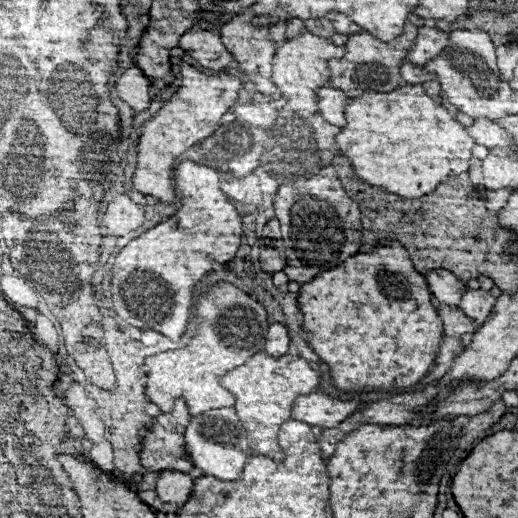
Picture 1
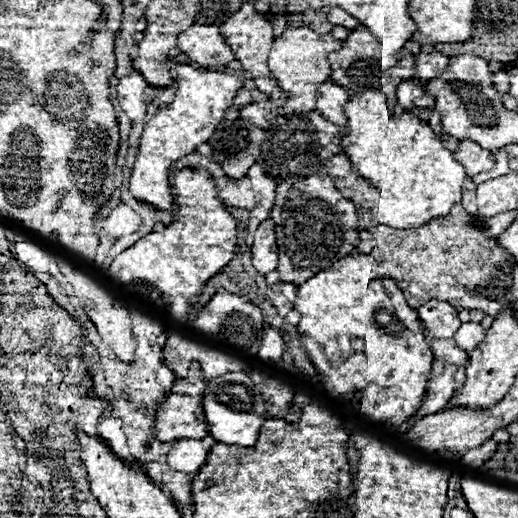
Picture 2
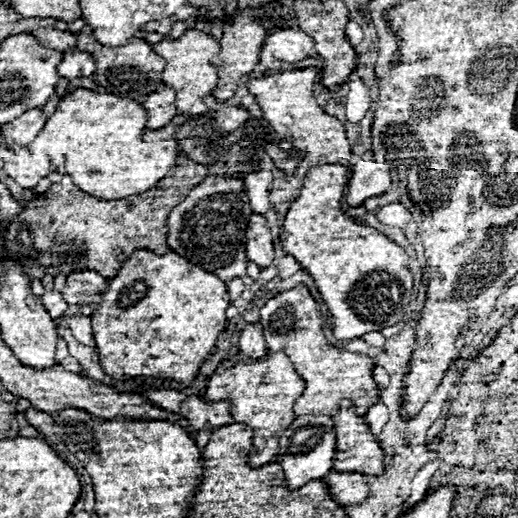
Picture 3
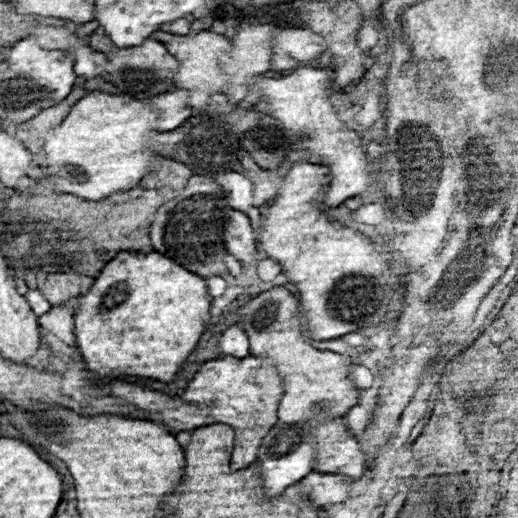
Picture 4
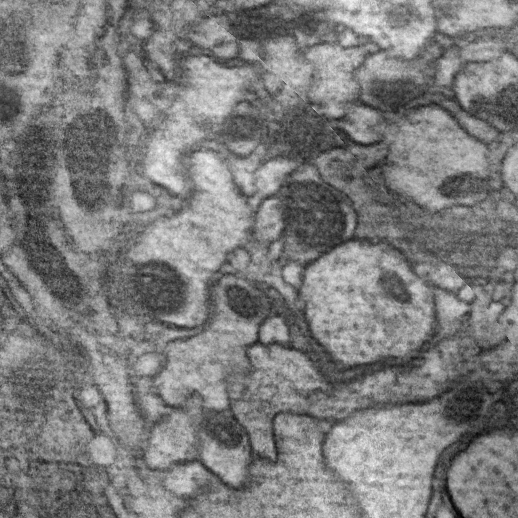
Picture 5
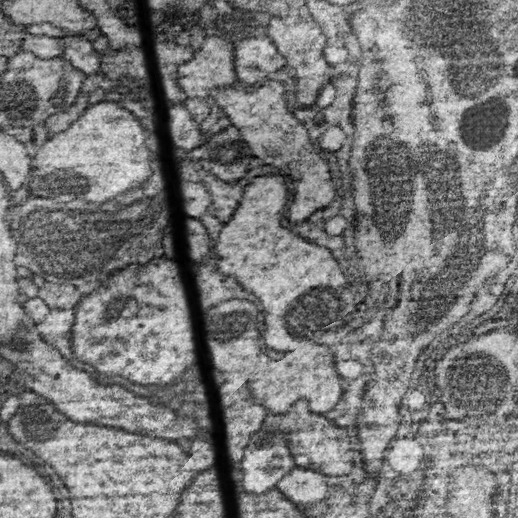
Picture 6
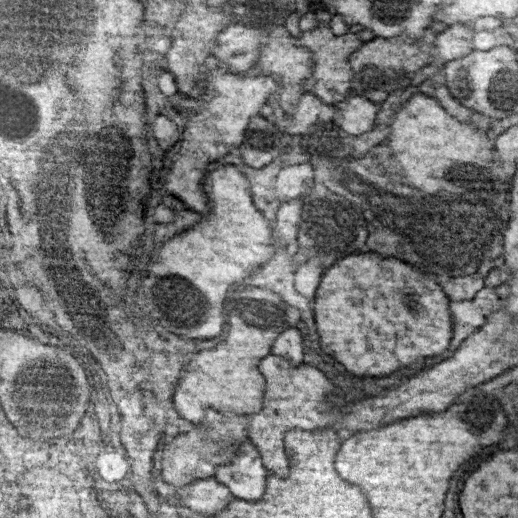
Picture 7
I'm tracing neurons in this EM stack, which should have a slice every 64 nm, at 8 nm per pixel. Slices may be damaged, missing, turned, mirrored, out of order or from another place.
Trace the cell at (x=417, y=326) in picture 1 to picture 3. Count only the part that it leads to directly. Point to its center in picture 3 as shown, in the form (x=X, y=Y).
(x=161, y=317)

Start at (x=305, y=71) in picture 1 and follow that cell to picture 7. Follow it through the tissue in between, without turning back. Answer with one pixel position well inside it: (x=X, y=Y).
(x=332, y=80)

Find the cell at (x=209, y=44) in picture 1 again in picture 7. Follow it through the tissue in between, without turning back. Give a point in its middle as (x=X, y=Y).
(x=239, y=45)

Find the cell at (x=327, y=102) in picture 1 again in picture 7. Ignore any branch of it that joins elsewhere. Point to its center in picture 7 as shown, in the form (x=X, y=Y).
(x=355, y=116)

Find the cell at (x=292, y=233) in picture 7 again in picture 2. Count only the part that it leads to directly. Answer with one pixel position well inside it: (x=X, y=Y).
(x=264, y=252)

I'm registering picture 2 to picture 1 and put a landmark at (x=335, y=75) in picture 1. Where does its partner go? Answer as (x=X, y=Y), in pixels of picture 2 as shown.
(x=331, y=69)

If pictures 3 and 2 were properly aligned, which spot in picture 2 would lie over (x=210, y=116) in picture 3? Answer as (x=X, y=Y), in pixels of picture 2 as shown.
(x=286, y=113)

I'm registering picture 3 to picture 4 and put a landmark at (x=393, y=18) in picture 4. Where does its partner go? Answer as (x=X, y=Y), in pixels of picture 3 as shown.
(x=377, y=18)

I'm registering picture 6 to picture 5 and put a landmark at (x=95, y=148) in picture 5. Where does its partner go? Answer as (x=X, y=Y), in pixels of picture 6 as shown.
(x=388, y=172)

